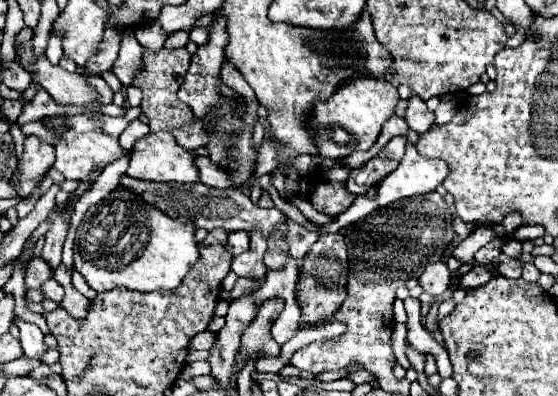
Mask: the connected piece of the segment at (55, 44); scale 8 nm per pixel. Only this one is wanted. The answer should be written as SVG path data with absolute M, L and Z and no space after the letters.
M51 36L49 38L49 46L47 46L47 58L51 64L59 64L61 56L63 56L63 48L61 48L61 36Z

